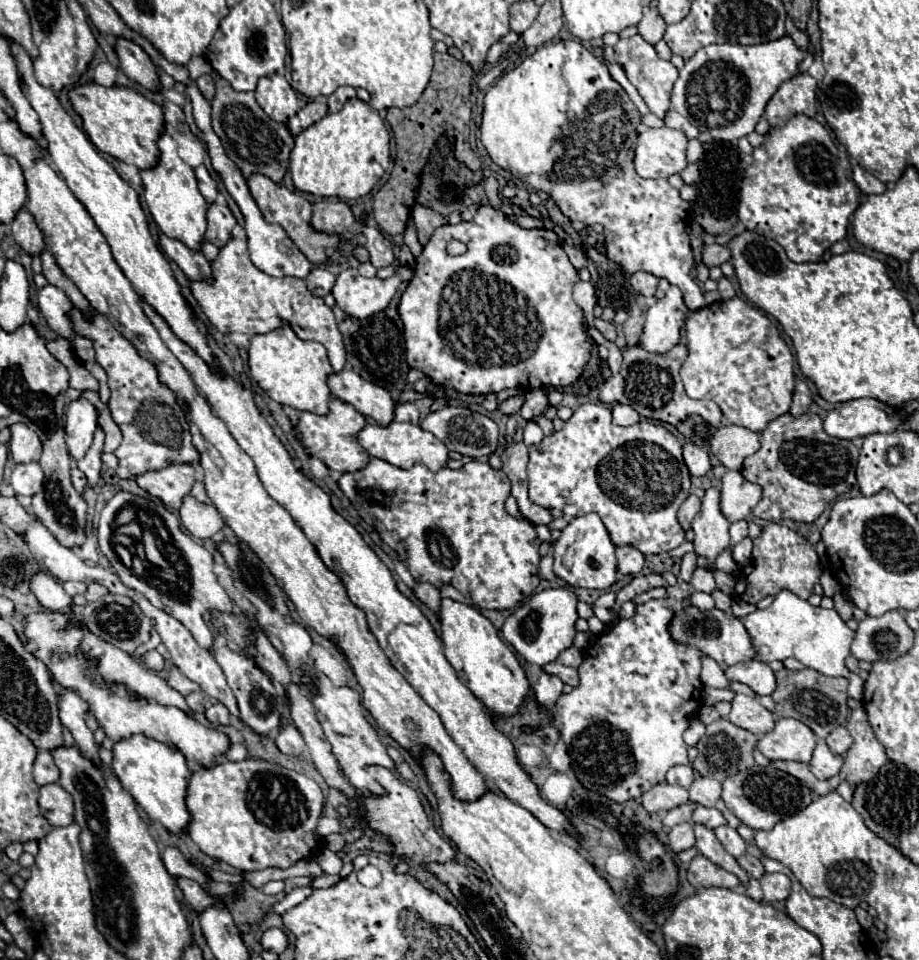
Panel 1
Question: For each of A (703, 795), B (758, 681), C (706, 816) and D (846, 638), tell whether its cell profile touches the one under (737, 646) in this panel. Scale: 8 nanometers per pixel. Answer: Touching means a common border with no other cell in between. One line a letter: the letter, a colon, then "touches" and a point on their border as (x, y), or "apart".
A: apart
B: touches (738, 662)
C: apart
D: touches (749, 637)

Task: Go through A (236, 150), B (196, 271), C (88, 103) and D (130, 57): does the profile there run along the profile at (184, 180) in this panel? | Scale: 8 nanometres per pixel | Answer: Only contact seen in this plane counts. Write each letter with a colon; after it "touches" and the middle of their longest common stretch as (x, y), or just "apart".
A: apart
B: touches (181, 242)
C: touches (158, 153)
D: apart

